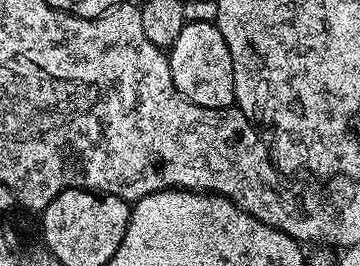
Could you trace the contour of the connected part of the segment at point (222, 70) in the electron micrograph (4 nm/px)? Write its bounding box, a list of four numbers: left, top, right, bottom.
[167,19,235,105]

